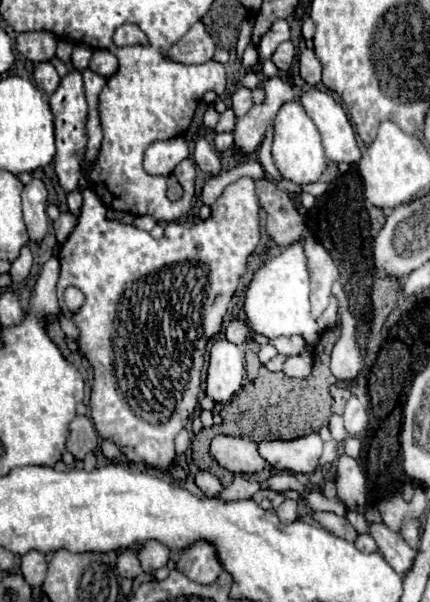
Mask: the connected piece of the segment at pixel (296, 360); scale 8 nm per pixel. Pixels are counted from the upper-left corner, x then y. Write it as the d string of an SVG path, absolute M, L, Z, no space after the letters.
M292 355L284 361L282 371L288 377L308 377L312 373L312 355Z

